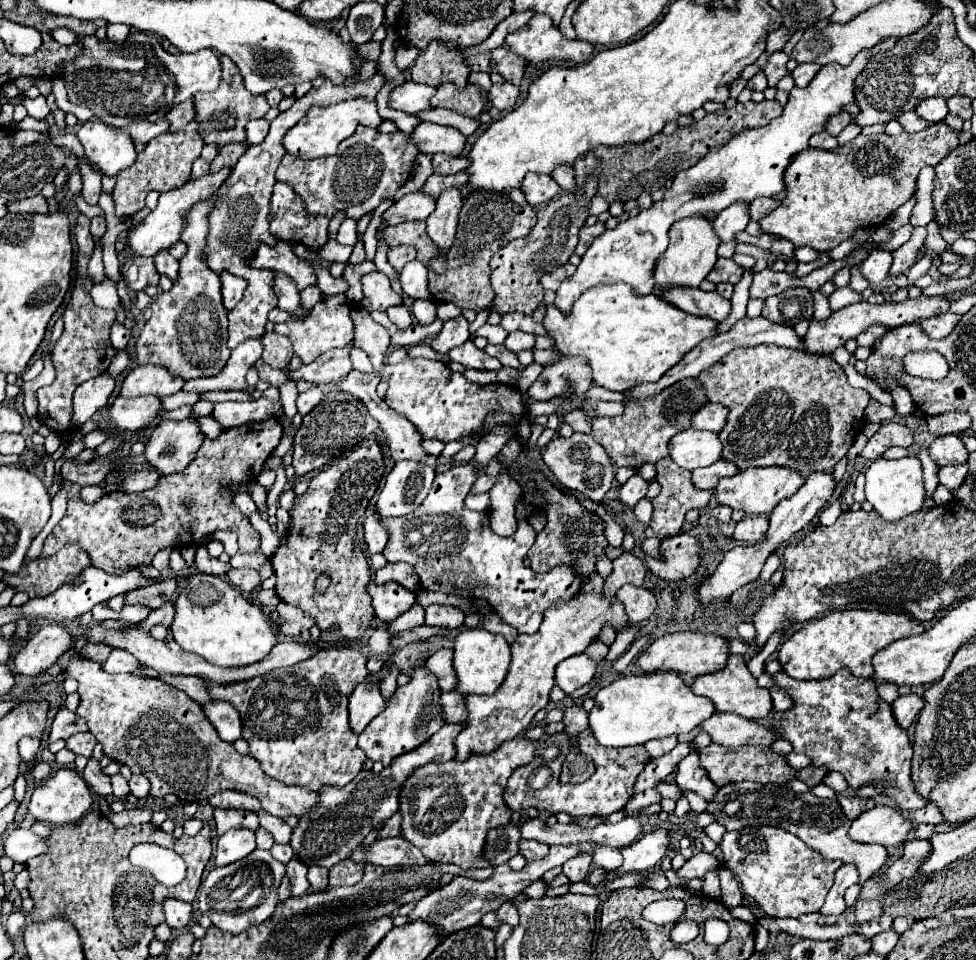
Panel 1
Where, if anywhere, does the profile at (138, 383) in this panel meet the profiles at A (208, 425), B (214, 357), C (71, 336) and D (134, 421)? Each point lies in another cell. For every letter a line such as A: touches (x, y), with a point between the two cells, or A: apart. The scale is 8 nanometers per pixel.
A: apart
B: touches (164, 368)
C: apart
D: touches (139, 395)

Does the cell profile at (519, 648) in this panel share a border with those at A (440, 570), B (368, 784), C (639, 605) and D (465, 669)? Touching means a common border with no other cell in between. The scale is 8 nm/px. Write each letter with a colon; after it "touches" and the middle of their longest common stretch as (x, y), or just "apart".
A: touches (545, 612)
B: touches (453, 741)
C: touches (619, 601)
D: touches (502, 680)

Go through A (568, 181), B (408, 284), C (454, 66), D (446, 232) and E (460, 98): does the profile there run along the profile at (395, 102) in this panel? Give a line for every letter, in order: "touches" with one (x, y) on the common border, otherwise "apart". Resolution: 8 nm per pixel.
A: apart
B: apart
C: touches (421, 82)
D: apart
E: touches (430, 98)

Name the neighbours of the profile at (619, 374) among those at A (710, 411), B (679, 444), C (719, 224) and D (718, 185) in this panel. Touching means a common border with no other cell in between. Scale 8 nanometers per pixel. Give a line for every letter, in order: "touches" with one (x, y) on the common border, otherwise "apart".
A: apart
B: apart
C: apart
D: touches (601, 285)

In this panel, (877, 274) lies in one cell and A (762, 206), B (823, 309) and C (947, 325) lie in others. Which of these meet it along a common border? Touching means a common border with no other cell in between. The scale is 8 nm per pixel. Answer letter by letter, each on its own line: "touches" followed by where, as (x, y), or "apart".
A: apart
B: apart
C: apart

